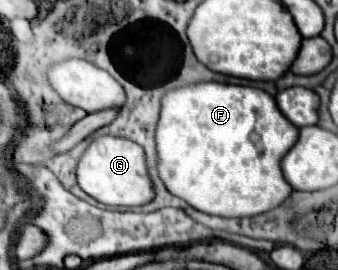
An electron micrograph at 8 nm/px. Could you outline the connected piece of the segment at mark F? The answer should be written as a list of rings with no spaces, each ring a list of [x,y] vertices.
[[[214,81],[178,87],[162,97],[156,127],[158,177],[172,195],[202,213],[218,217],[252,217],[278,207],[292,193],[280,173],[280,159],[296,139],[298,129],[280,115],[274,97],[262,89]]]

